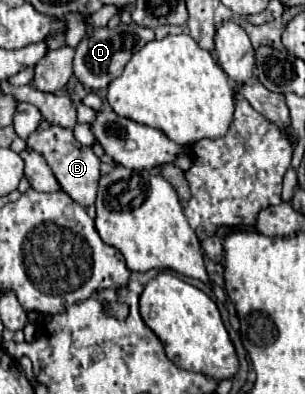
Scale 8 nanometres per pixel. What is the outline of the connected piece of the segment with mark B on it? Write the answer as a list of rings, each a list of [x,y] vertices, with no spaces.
[[[50,127],[50,129],[38,129],[34,131],[28,139],[26,145],[34,151],[38,151],[46,163],[50,165],[54,177],[58,179],[60,187],[64,193],[68,193],[76,203],[90,207],[94,205],[96,199],[96,189],[98,189],[98,179],[100,179],[100,159],[94,155],[94,151],[90,147],[82,147],[70,129],[62,129],[62,127]]]

